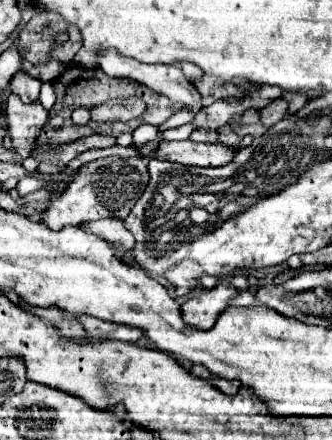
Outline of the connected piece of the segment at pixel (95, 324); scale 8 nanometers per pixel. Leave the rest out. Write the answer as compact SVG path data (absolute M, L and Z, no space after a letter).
M80 315L78 321L82 323L88 337L92 337L92 339L116 339L116 341L130 341L132 343L132 341L138 341L142 337L140 329L102 321L102 319L96 319L96 317Z

